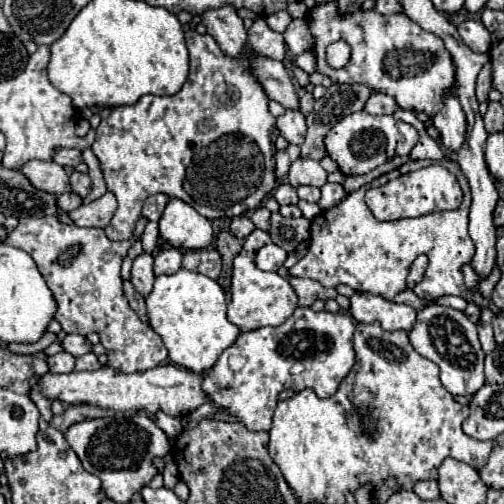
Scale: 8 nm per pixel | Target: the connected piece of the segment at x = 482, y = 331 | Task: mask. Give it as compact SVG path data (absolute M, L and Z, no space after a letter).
M489 308L481 310L481 320L479 320L479 340L483 346L485 354L491 354L497 348L495 336L493 336L493 328L491 328L491 320L493 320L493 312Z

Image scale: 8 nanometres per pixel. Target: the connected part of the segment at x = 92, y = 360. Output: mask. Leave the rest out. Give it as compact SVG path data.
M87 352L87 354L79 356L77 362L75 362L75 370L77 372L93 372L97 368L101 368L101 364L97 362L97 356L93 352Z

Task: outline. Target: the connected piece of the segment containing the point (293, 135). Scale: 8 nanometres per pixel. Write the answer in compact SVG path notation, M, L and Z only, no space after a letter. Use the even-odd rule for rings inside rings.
M299 108L285 110L285 114L277 118L277 128L289 144L303 144L307 124L305 124L305 116L299 112Z

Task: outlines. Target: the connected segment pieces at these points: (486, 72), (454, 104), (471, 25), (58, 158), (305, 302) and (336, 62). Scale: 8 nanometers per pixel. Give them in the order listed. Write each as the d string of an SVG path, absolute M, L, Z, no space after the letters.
M485 64L477 76L477 100L487 102L487 94L491 90L491 68Z
M445 90L443 108L433 116L433 124L447 148L459 150L465 140L465 112L451 90Z
M465 20L457 26L463 42L473 50L473 52L487 52L491 48L491 34L489 30L475 20Z
M61 148L55 152L53 160L59 164L59 166L71 166L75 168L79 162L81 162L81 152L77 148Z
M291 276L289 282L291 282L291 286L295 288L295 292L299 296L299 306L311 306L317 298L329 300L329 298L337 296L335 288L325 288L319 282L309 280L309 278L295 278L295 276Z
M343 40L333 42L327 48L327 64L331 68L345 68L349 64L349 58L351 58L351 46L345 44Z

